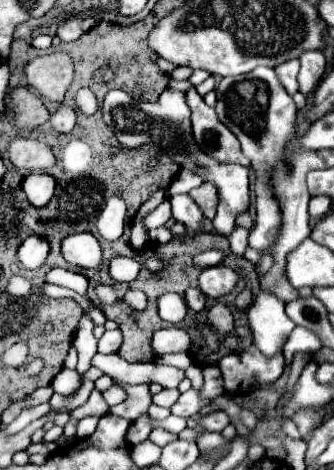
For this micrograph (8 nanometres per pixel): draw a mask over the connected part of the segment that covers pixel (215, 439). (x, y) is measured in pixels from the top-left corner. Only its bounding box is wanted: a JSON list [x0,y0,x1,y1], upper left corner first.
[197,432,231,454]

